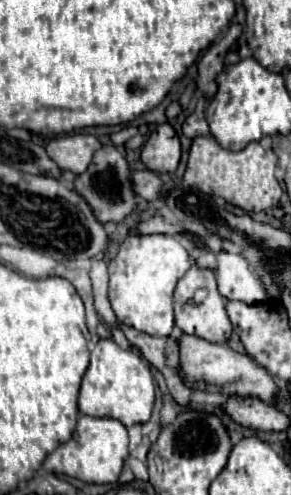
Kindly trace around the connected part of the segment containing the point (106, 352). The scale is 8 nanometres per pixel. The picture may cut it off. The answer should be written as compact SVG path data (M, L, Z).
M111 338L99 340L91 352L91 364L81 382L79 412L85 416L107 416L123 422L125 426L143 424L151 418L155 400L155 386L147 362L131 350L123 350Z

